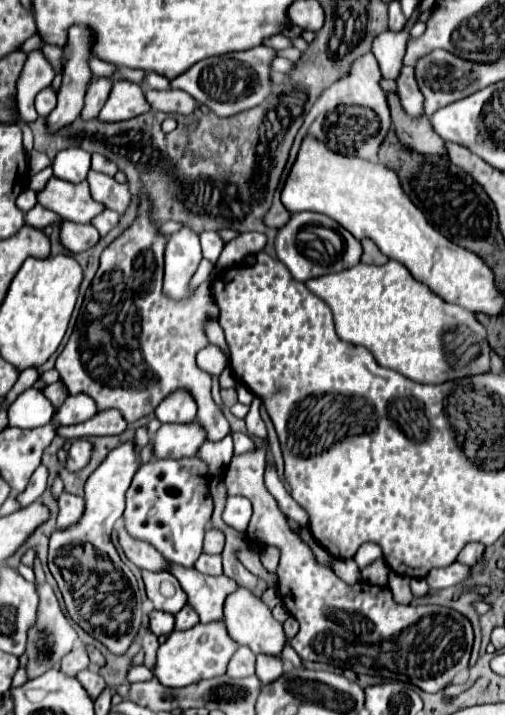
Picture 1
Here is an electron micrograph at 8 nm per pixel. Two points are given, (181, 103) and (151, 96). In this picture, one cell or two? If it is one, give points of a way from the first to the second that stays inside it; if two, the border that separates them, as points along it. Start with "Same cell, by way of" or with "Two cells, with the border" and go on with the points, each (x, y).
Same cell, by way of (183, 98)

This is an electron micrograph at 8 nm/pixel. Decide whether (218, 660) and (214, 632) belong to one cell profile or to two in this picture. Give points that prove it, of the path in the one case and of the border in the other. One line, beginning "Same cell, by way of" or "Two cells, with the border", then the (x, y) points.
Same cell, by way of (228, 651)

